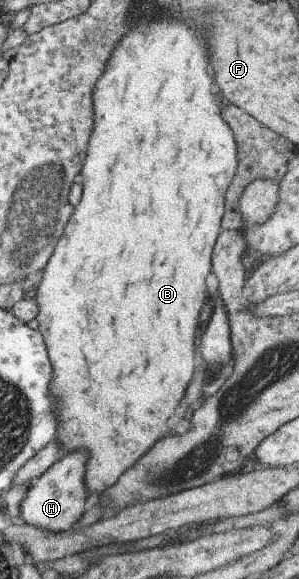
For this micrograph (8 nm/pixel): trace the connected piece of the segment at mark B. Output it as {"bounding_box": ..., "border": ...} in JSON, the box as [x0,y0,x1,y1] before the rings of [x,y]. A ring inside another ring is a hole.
{"bounding_box":[33,16,237,494],"border":[[[136,16],[130,22],[134,24],[126,29],[126,36],[120,40],[120,46],[112,54],[112,62],[108,62],[104,74],[94,84],[94,128],[86,146],[86,162],[82,168],[82,198],[74,206],[74,212],[64,226],[62,238],[48,264],[43,268],[41,278],[35,281],[33,296],[37,313],[34,320],[40,336],[44,338],[44,346],[48,352],[52,378],[50,378],[50,396],[56,404],[56,440],[65,452],[86,452],[86,470],[84,470],[84,486],[87,492],[102,494],[108,486],[112,486],[118,476],[128,470],[148,448],[154,446],[160,438],[168,434],[166,420],[174,414],[184,388],[192,376],[194,364],[194,336],[198,326],[198,314],[206,300],[206,276],[210,272],[210,252],[216,236],[220,234],[220,216],[224,208],[226,187],[237,167],[237,148],[232,140],[231,130],[220,120],[220,112],[212,94],[212,78],[206,72],[208,60],[206,50],[200,46],[198,38],[176,18],[160,16],[146,18],[140,16],[136,24]]]}

